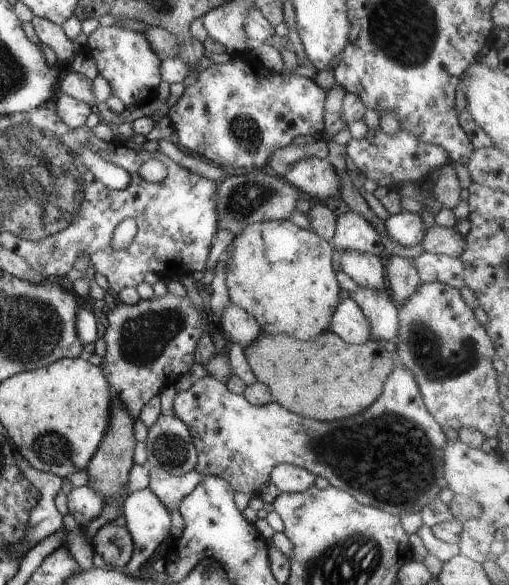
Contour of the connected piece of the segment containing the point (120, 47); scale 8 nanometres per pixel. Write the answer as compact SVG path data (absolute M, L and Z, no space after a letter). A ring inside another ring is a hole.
M113 24L99 26L87 36L84 50L94 59L98 74L109 82L112 95L117 96L126 108L137 107L149 99L157 99L157 87L161 83L161 62L148 37L139 31L133 31Z

